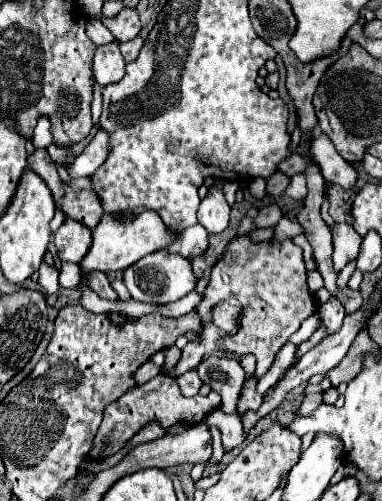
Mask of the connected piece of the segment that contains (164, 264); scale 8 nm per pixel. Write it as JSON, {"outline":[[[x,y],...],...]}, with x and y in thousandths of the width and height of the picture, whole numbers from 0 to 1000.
{"outline":[[[435,497],[403,501],[382,509],[377,517],[356,521],[346,533],[325,537],[319,561],[330,577],[340,581],[351,601],[382,601],[382,605],[445,605],[482,589],[492,589],[513,573],[513,553],[503,545],[503,529],[476,509],[450,509]]]}

